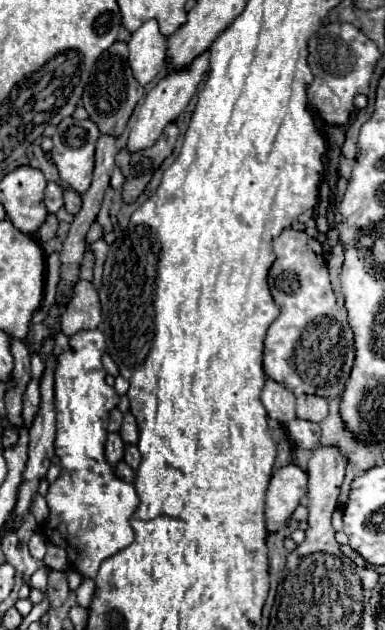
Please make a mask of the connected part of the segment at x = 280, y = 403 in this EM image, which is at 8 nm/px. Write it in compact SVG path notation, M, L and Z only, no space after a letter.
M267 380L261 392L261 402L269 414L269 418L287 424L291 418L295 418L295 396L291 390L287 390L283 384L275 380Z

